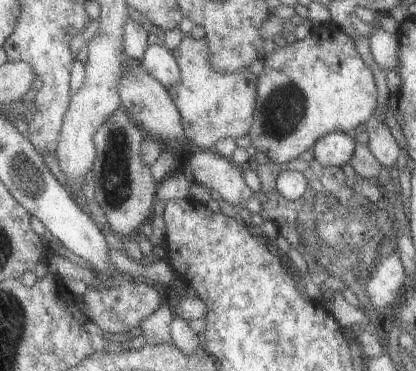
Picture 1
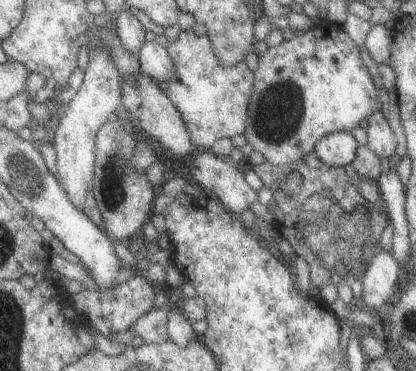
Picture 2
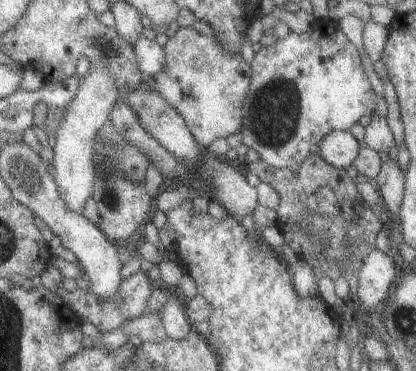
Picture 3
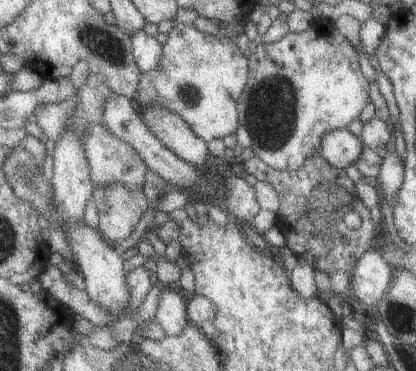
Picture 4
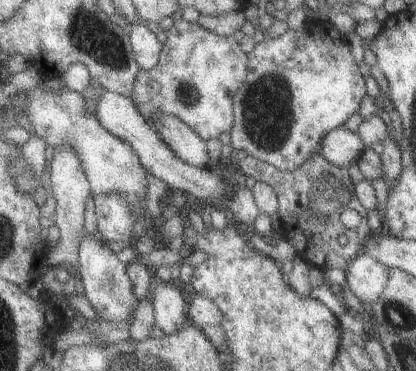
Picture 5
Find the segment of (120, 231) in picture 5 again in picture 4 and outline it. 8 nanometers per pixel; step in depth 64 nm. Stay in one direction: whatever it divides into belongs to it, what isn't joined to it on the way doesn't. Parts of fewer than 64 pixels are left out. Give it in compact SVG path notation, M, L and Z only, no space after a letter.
M123 186L95 188L91 200L97 206L97 232L107 244L127 240L135 224L143 218L149 208L143 190L131 192Z

